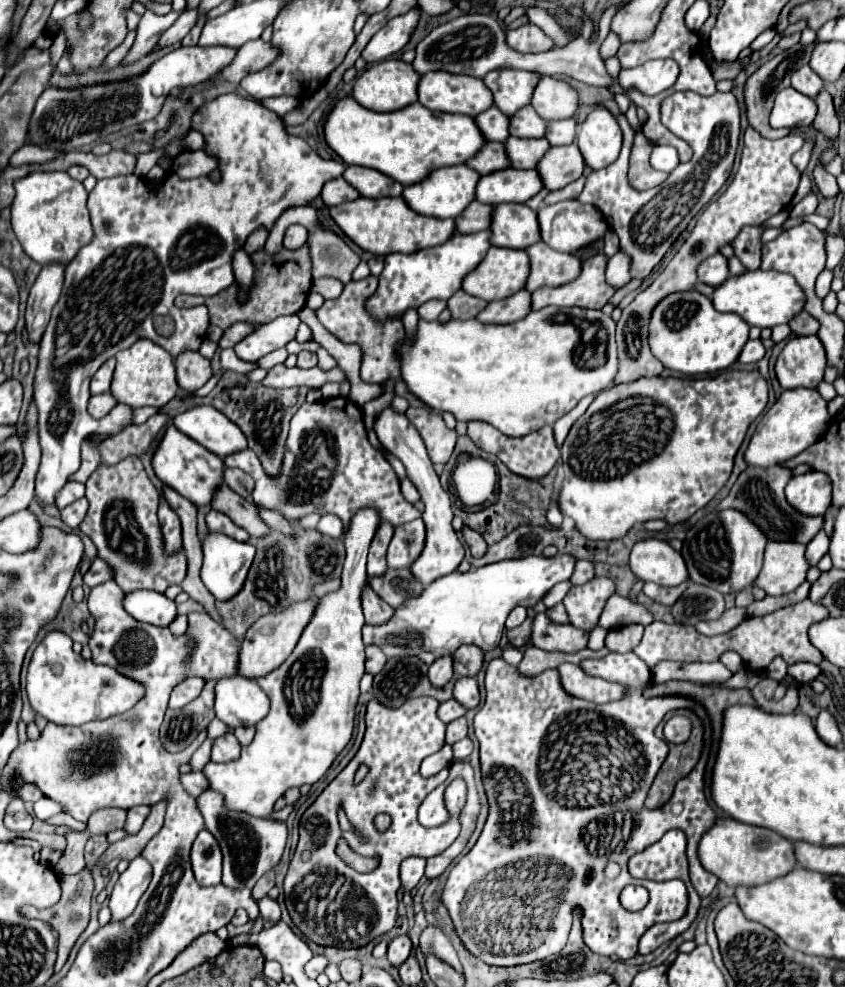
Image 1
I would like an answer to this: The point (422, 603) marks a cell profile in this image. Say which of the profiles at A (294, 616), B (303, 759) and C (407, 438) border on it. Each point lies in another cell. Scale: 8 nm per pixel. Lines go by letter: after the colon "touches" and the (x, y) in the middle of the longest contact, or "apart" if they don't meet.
A: apart
B: touches (362, 635)
C: touches (440, 577)

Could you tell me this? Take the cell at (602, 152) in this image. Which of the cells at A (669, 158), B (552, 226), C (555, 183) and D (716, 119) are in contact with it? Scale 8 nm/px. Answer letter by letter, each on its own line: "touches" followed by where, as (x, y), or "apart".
A: apart
B: apart
C: touches (581, 153)
D: touches (620, 149)

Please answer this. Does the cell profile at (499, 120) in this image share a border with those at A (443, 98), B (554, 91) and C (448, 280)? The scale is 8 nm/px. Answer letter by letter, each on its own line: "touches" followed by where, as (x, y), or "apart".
A: touches (485, 110)
B: apart
C: apart

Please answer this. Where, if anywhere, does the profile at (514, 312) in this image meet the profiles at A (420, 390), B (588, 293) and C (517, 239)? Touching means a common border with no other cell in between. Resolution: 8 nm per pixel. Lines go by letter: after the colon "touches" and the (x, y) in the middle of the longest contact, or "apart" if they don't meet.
A: touches (500, 323)
B: touches (530, 301)
C: apart

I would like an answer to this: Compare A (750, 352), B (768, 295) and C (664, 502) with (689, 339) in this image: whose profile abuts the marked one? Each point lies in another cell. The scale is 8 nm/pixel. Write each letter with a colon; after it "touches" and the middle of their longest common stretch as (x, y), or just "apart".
A: touches (741, 350)
B: touches (730, 312)
C: touches (705, 374)

